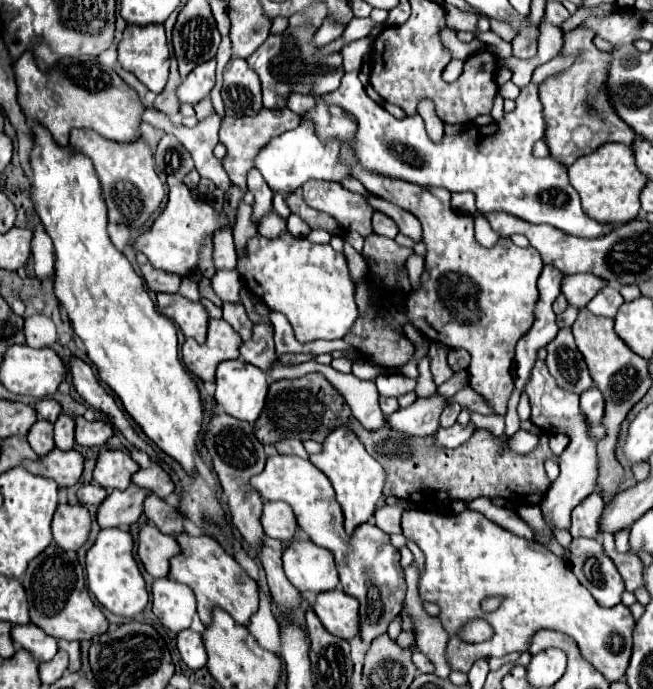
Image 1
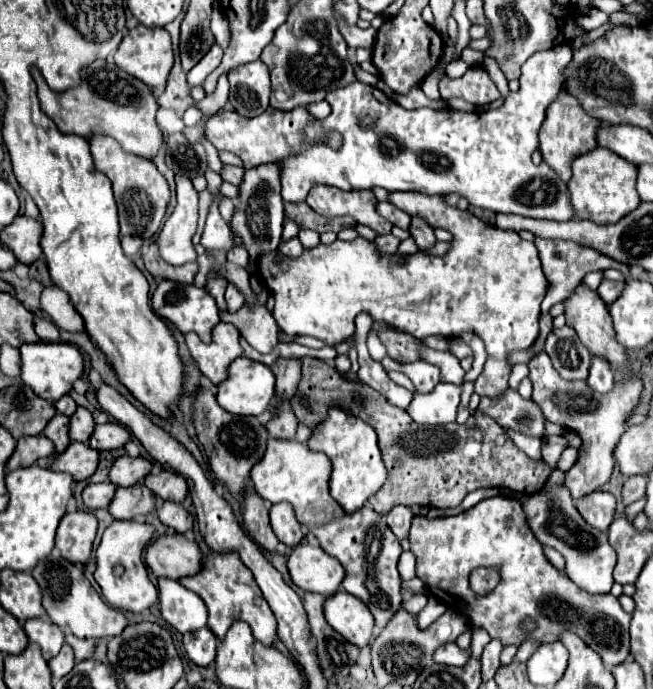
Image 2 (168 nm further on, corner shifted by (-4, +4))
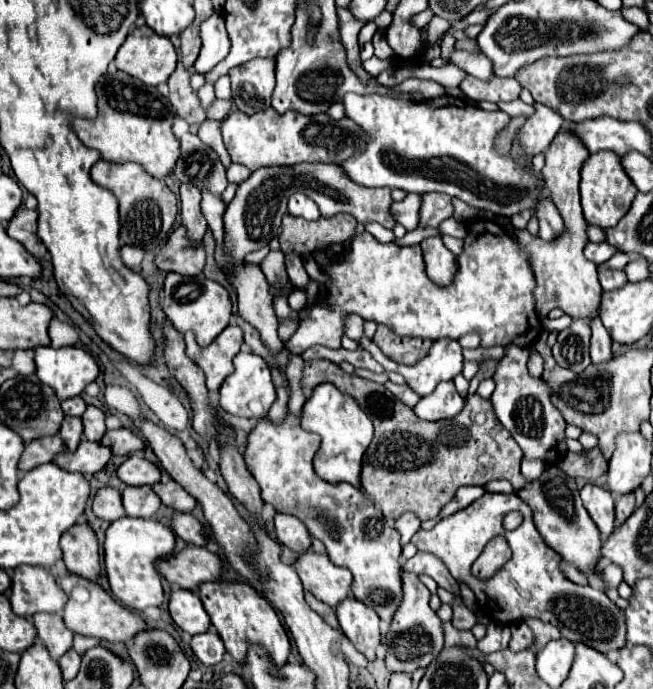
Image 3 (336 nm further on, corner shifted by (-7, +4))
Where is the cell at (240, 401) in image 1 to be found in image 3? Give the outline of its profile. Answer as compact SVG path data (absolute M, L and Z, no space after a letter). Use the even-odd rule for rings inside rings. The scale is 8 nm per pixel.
M240 352L234 358L234 374L224 380L220 388L220 408L228 414L242 416L242 418L266 418L272 402L276 400L276 390L270 376L270 366L264 358L248 352Z

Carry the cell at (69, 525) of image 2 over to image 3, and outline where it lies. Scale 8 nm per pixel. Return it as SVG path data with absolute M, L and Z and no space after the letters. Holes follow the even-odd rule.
M76 522L70 526L62 538L60 548L64 554L64 564L72 574L82 574L88 580L96 580L98 566L98 540L88 522Z

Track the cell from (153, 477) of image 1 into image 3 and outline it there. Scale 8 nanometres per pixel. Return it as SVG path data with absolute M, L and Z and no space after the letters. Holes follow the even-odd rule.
M172 478L168 482L156 482L152 490L160 496L164 506L170 506L178 512L192 512L196 506L196 500Z

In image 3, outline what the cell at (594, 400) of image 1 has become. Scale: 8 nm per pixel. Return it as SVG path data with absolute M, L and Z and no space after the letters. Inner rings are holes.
M600 318L590 320L590 328L592 328L592 344L590 344L592 364L610 362L612 360L612 338L610 338L610 334L604 330Z

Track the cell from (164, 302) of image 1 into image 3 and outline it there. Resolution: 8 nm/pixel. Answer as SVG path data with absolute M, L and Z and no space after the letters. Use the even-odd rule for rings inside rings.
M170 272L164 280L162 310L178 332L184 334L188 330L192 330L196 334L196 342L200 346L208 346L228 326L232 304L230 304L228 290L224 286L220 286L218 282L208 280L208 278L202 280L202 278L180 276L180 274Z

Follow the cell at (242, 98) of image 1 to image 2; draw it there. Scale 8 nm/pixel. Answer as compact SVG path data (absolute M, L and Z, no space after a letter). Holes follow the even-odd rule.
M255 60L251 64L237 66L227 74L231 90L229 90L229 102L241 116L259 116L269 106L269 68Z

